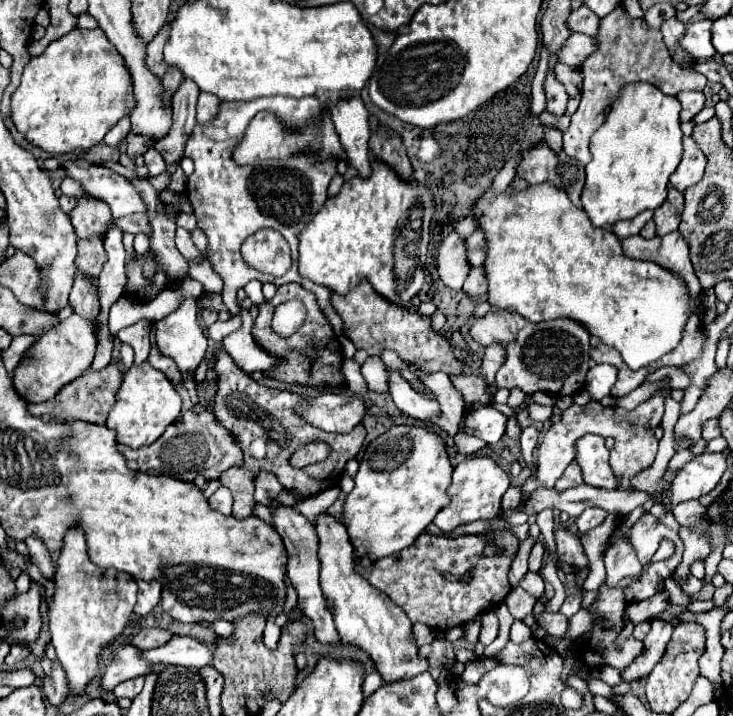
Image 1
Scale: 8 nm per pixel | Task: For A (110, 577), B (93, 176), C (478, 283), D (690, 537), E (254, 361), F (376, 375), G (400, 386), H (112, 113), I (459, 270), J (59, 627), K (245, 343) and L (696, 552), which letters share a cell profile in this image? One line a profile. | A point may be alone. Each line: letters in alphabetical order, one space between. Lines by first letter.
A J
B
C
D L
E K
F
G
H
I

